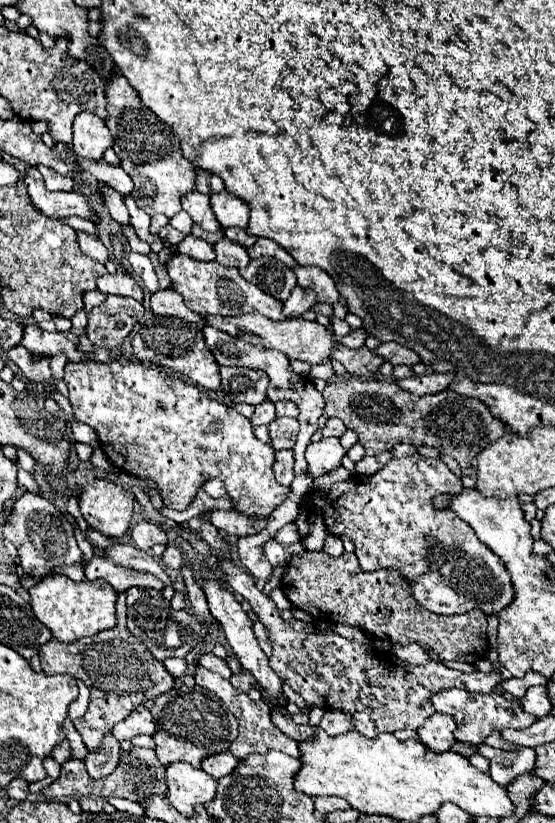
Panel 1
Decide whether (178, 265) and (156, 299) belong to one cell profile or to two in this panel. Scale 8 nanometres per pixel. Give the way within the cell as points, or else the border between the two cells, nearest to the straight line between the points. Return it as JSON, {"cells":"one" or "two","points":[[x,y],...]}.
{"cells":"two","points":[[171,287],[182,294],[185,304],[194,313],[197,312],[197,314],[202,314],[206,317]]}

